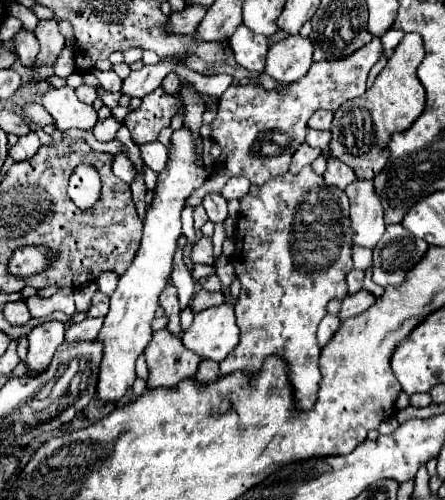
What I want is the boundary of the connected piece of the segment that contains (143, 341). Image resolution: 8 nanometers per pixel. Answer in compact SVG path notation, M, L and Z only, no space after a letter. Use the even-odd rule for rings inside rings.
M181 126L171 136L167 166L157 174L153 200L145 214L141 246L135 254L135 260L127 268L127 272L119 278L119 286L111 296L109 314L105 316L105 324L97 336L97 340L105 344L99 382L97 382L97 396L101 400L109 400L109 402L121 400L135 382L135 360L147 348L153 336L151 322L159 308L159 294L169 284L173 254L177 250L177 240L183 234L181 232L181 210L185 208L185 200L205 180L207 180L207 172L199 168L197 164L193 132L187 126Z

